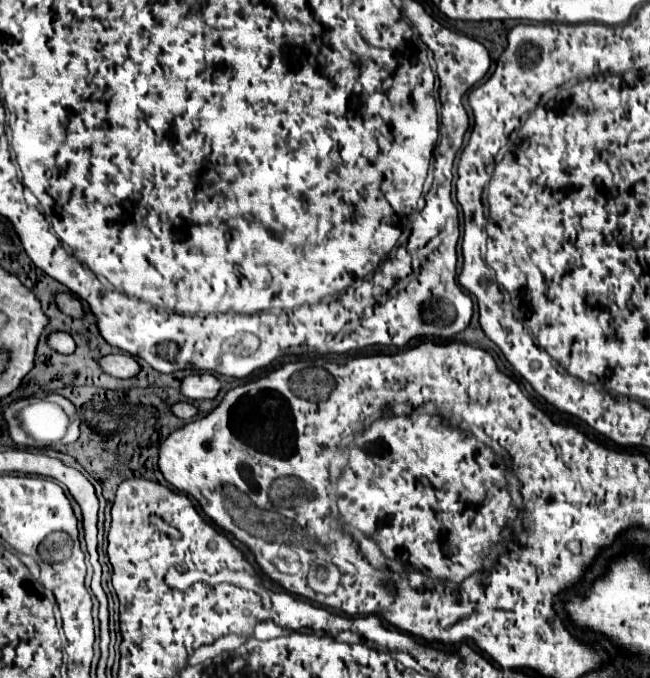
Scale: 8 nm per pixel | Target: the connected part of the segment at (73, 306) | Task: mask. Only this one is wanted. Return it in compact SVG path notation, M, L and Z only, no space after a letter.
M59 294L59 296L57 296L57 304L59 304L61 312L65 312L65 314L71 316L71 318L81 320L81 318L85 316L83 304L81 304L77 298L73 298L71 294Z

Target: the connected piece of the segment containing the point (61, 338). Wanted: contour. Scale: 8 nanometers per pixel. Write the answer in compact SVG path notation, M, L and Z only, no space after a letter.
M55 332L48 336L50 348L61 353L71 354L75 351L76 345L73 338L65 332Z

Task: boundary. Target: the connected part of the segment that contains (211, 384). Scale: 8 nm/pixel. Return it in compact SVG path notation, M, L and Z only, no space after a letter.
M203 372L203 374L183 378L181 392L189 400L213 400L221 392L221 382L213 374Z

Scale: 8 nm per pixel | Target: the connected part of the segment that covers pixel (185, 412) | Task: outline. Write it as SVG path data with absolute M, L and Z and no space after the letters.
M177 402L177 404L173 406L173 414L179 416L179 418L183 418L183 420L195 418L197 412L199 412L199 410L197 410L193 404L189 404L189 402Z

